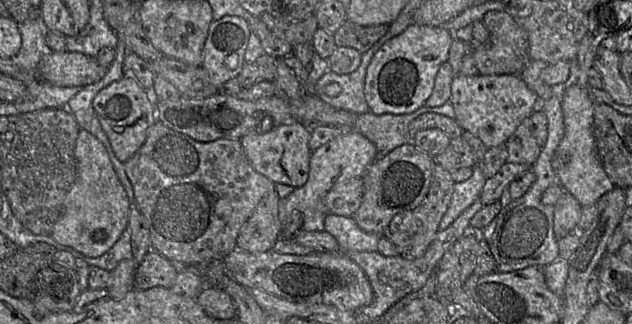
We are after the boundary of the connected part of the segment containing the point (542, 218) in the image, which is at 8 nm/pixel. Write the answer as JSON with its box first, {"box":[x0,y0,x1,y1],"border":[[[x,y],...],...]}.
{"box":[482,56,581,297],"border":[[[579,56],[569,63],[571,69],[567,81],[552,86],[549,97],[540,101],[539,108],[543,110],[548,120],[548,137],[545,145],[541,147],[538,159],[532,166],[536,181],[522,198],[506,201],[495,220],[482,231],[483,239],[495,261],[495,272],[506,273],[529,266],[540,267],[545,274],[549,288],[561,297],[568,277],[569,264],[567,260],[559,258],[558,237],[554,231],[554,207],[557,200],[564,194],[564,190],[552,168],[552,159],[565,132],[564,94],[570,86],[577,83],[581,67]]]}

